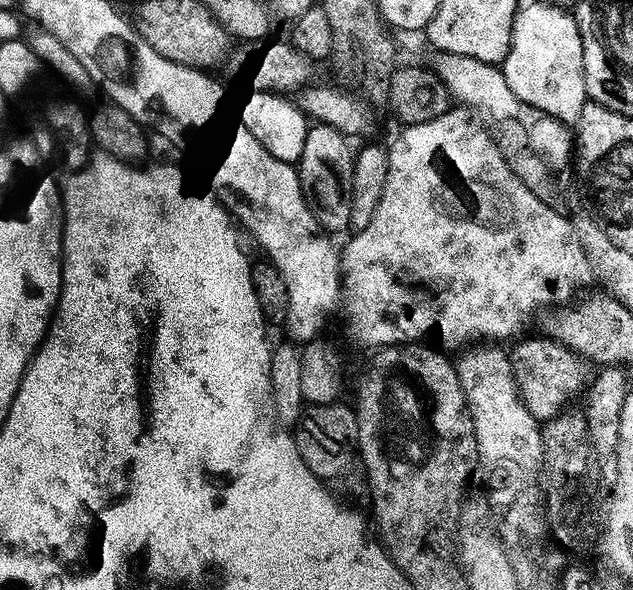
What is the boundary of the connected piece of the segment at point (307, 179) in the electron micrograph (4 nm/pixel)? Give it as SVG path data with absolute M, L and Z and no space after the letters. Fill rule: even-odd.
M313 123L306 134L306 142L298 161L304 198L320 227L329 234L337 234L336 232L347 229L350 225L354 148L348 144L351 144L349 137L343 136L330 125Z

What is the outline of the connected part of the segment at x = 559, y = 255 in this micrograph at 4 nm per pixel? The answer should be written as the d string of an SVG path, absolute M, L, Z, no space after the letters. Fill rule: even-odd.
M453 106L446 114L430 122L409 124L403 131L388 148L390 170L386 174L386 186L382 190L378 210L374 210L374 218L370 218L370 226L355 233L351 237L353 240L342 248L342 308L343 311L348 311L348 328L358 343L365 344L371 350L379 350L389 344L411 344L428 338L424 336L430 335L435 328L436 336L441 340L439 343L445 349L459 349L473 342L512 342L525 335L524 327L531 322L532 315L539 308L544 308L547 304L567 305L571 301L568 299L579 288L584 288L591 282L594 265L588 259L584 245L580 243L573 221L559 216L561 213L557 209L534 198L534 194L516 177L514 170L506 162L488 129L467 107Z

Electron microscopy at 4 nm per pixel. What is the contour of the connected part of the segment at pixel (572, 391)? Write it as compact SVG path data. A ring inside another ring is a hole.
M547 334L539 335L517 339L511 345L510 359L512 374L526 410L530 410L530 414L534 414L536 420L547 422L565 411L571 405L568 403L586 388L590 380L590 375L588 376L590 364L562 342L552 339Z

